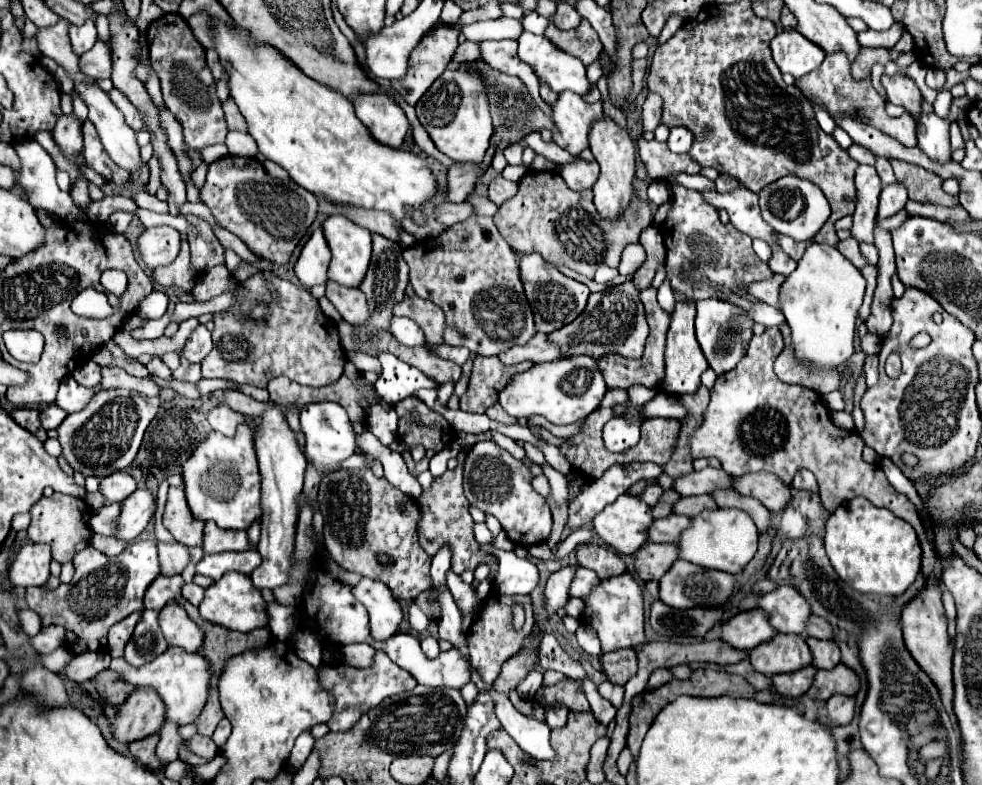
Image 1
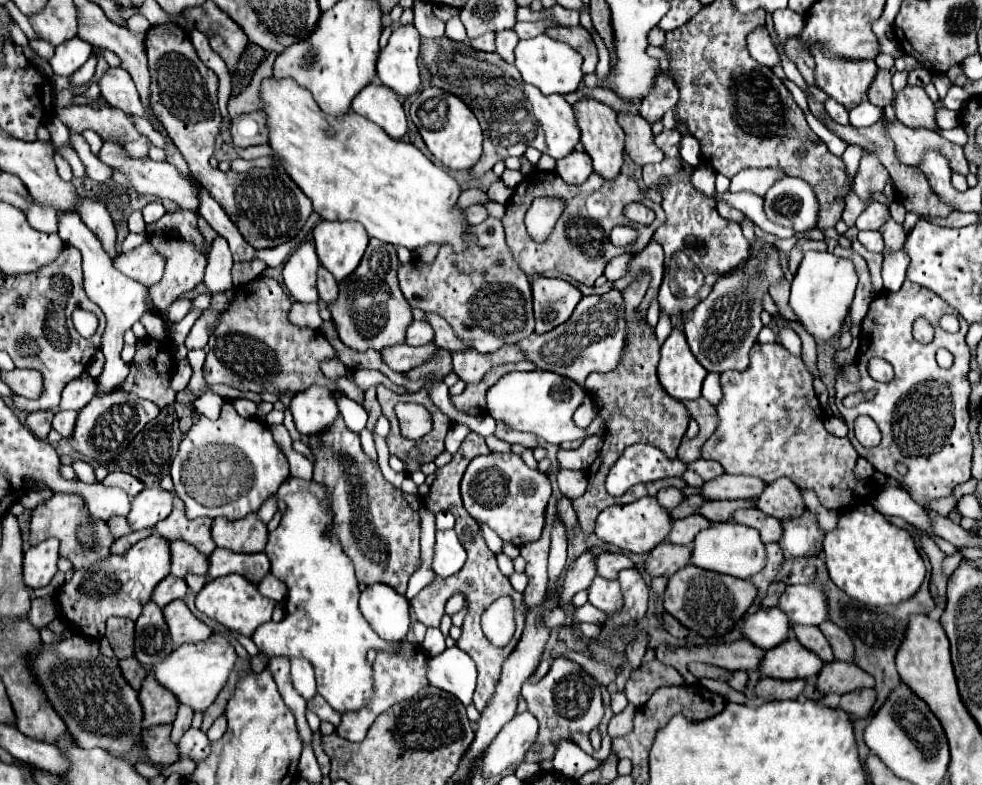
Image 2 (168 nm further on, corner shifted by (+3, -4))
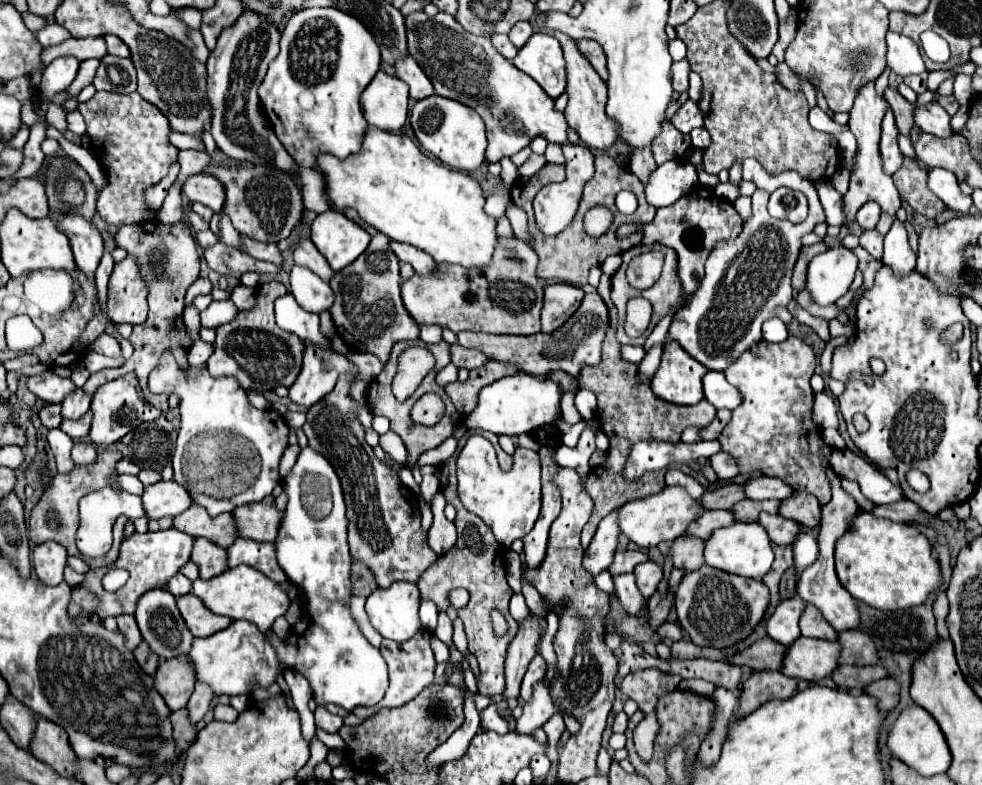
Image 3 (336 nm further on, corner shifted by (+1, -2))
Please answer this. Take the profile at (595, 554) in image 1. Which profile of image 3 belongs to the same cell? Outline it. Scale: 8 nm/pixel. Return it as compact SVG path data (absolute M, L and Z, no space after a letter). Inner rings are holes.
M626 549L626 551L618 551L614 555L612 565L608 567L610 575L622 575L622 573L632 573L634 567L642 561L646 561L648 555L642 551L634 551L634 549Z

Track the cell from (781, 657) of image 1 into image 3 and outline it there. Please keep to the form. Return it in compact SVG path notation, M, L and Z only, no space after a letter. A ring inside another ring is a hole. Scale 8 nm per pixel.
M798 637L788 649L782 659L782 673L794 679L806 681L820 681L832 673L838 665L840 645Z

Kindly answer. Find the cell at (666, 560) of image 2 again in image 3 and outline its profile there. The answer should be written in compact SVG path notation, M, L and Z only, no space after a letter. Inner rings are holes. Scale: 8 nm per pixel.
M682 535L670 543L670 553L666 555L674 567L684 569L684 571L696 571L704 565L704 543L698 541L696 537Z

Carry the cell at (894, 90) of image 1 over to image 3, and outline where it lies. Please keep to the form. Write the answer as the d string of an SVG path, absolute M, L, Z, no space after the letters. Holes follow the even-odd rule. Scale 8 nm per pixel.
M938 103L914 105L914 125L918 125L924 133L932 133L936 137L948 137L950 129L950 115Z

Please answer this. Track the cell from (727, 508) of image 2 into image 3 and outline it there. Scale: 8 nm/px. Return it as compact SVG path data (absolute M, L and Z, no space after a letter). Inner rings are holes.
M742 499L730 511L734 513L736 521L752 523L752 521L758 519L758 513L762 513L762 511L766 511L766 513L778 513L778 505L780 505L780 501L752 501L752 499Z

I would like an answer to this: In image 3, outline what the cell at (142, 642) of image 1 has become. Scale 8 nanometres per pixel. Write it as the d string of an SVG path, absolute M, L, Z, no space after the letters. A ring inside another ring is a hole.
M152 589L150 593L144 593L136 605L136 623L140 627L140 633L142 633L142 639L148 643L150 651L154 655L158 655L160 659L170 659L170 657L178 657L178 655L184 655L188 649L190 649L190 643L192 643L192 635L190 631L186 629L178 609L176 609L176 599L172 593L164 591L164 589Z

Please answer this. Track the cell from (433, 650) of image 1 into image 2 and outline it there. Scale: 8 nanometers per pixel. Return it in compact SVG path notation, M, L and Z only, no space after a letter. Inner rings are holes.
M428 627L426 629L426 639L422 643L422 649L426 651L428 657L436 657L436 655L440 655L446 649L444 635L440 633L440 629L436 629L436 627Z

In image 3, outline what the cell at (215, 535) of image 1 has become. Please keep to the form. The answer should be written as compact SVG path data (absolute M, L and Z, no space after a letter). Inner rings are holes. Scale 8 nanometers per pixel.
M268 495L260 503L242 505L234 509L232 515L236 521L238 537L260 541L260 543L274 543L282 511L276 509L272 495Z

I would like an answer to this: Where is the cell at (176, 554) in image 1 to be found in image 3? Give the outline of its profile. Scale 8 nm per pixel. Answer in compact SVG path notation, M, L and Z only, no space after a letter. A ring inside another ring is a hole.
M202 537L194 541L190 561L194 561L198 565L202 579L216 577L228 569L226 551L218 549L218 545L212 545L210 541L204 541Z

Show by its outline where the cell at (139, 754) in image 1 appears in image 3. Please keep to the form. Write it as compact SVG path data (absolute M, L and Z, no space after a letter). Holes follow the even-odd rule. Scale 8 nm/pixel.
M186 709L174 711L174 713L170 715L170 721L172 721L172 729L174 729L176 749L178 749L178 751L186 751L186 749L194 743L194 739L196 739L196 729L194 729L194 725L192 725L190 719L188 719Z

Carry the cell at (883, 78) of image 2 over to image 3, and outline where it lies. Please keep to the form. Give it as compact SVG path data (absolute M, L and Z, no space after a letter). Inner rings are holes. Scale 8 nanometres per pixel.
M888 87L886 91L884 91L884 99L888 101L888 105L890 105L890 109L892 109L892 113L894 113L894 119L896 119L896 127L900 129L900 133L904 133L904 135L908 135L910 133L910 129L912 129L912 107L914 105L910 105L898 91L894 91L892 87Z

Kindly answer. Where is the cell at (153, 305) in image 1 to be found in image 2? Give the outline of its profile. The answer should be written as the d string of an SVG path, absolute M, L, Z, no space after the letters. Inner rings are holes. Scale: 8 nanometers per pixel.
M66 213L64 217L60 217L58 221L58 235L66 245L72 245L76 249L80 249L82 253L82 269L84 269L84 289L86 295L104 311L106 315L106 329L104 329L104 339L102 339L102 353L106 357L106 365L102 375L98 377L98 393L110 393L114 391L128 375L128 365L120 359L120 351L124 347L124 333L126 329L130 329L146 311L152 311L152 301L148 295L148 289L132 279L126 279L120 271L116 271L116 267L112 265L112 259L106 255L106 251L102 249L102 243L98 241L98 237L84 227L80 215L76 213Z

